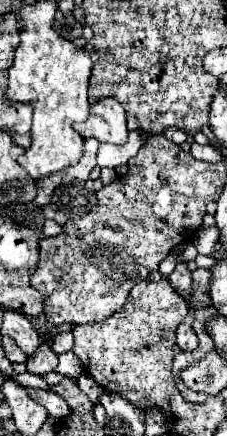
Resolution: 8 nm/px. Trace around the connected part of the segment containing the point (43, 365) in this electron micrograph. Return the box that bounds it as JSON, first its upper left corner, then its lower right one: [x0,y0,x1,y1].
[26,342,58,376]

